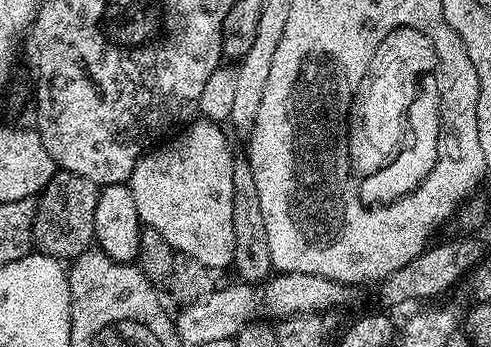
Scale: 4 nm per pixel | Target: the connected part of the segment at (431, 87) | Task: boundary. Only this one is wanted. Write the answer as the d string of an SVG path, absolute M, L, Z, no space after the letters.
M424 75L421 79L414 100L408 109L408 129L410 135L408 146L400 150L398 156L389 165L360 178L357 183L359 198L365 206L375 208L386 203L392 203L410 191L414 191L424 182L429 172L437 162L438 140L440 139L442 88L435 75Z

